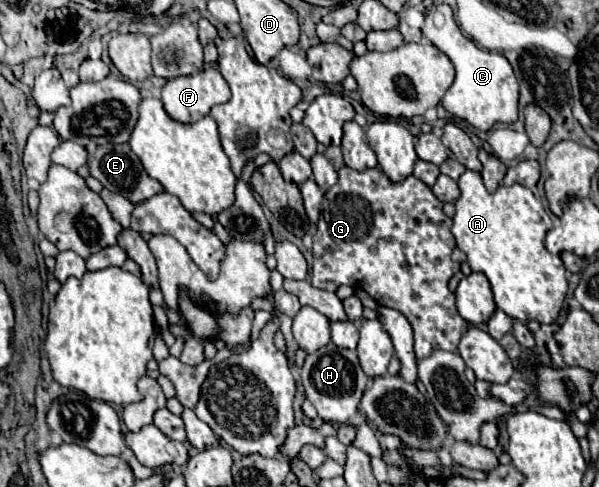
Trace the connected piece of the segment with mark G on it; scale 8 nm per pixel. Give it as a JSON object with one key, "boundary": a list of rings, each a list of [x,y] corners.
{"boundary":[[[349,167],[339,169],[339,181],[323,199],[317,233],[313,235],[313,277],[311,283],[325,291],[337,291],[341,285],[363,287],[375,301],[401,311],[415,333],[417,359],[429,357],[433,351],[457,351],[461,335],[469,323],[455,309],[455,295],[449,291],[449,279],[459,271],[459,263],[451,259],[455,237],[451,235],[451,219],[443,213],[443,203],[433,191],[409,175],[393,183],[379,167],[355,171]]]}

